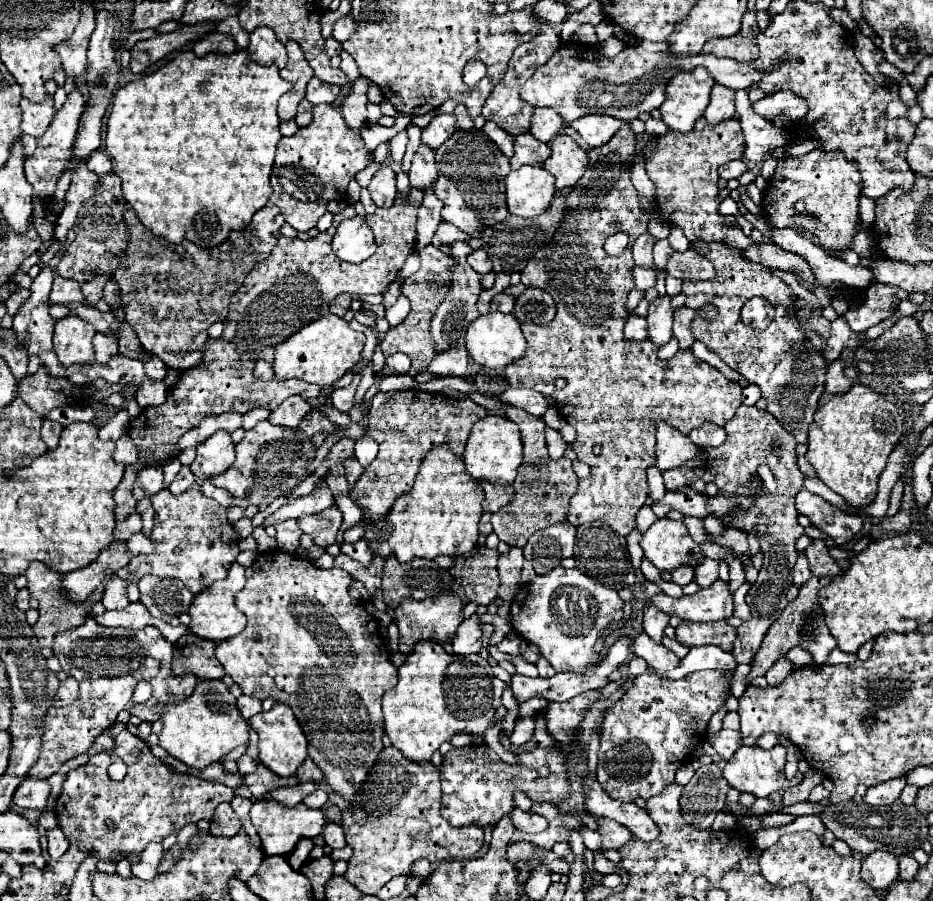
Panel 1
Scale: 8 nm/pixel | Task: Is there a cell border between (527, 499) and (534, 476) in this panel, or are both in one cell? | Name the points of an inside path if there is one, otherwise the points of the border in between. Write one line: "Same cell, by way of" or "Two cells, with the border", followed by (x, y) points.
Same cell, by way of (526, 486)

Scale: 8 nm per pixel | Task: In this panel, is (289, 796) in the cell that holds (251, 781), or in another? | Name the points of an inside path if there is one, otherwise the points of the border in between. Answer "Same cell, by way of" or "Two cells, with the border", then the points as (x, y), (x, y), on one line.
Two cells, with the border (269, 797), (270, 792), (274, 791), (275, 789), (280, 789), (281, 787), (294, 787), (295, 785), (297, 785), (297, 783), (300, 782)

